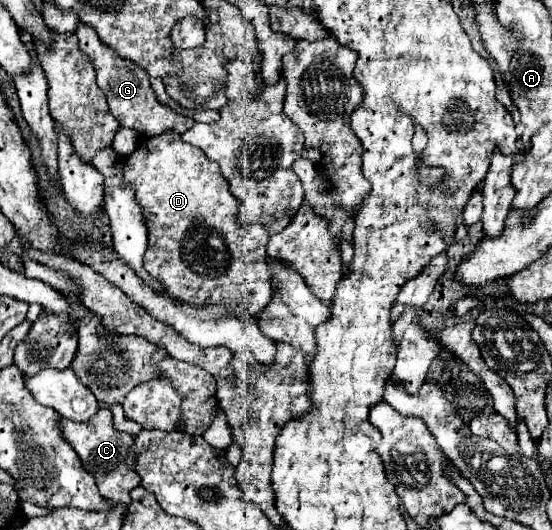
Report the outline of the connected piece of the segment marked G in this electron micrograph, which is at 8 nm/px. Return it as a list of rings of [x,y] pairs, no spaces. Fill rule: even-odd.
[[[79,23],[75,33],[79,37],[79,47],[93,61],[93,67],[97,71],[97,85],[105,91],[109,111],[119,121],[121,127],[129,127],[129,129],[141,133],[143,137],[155,137],[167,129],[175,129],[177,133],[185,133],[187,129],[191,129],[195,125],[193,119],[189,119],[189,117],[173,111],[171,107],[159,103],[153,89],[151,89],[147,71],[141,69],[139,65],[129,63],[127,59],[119,57],[119,53],[113,51],[111,47],[103,45],[99,35],[87,23]]]

